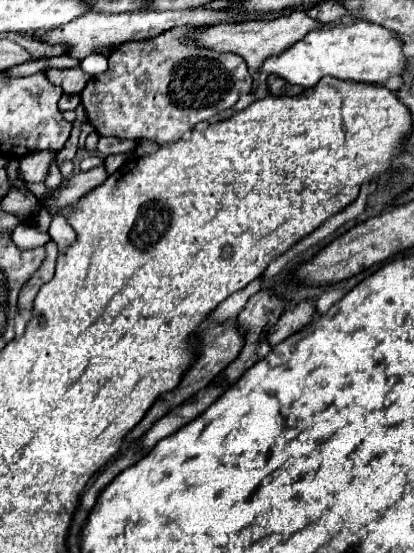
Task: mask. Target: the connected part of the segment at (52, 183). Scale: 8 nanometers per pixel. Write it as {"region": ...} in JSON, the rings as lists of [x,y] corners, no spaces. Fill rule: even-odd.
{"region":[[[56,157],[53,159],[47,179],[44,184],[48,189],[47,194],[51,194],[63,181],[63,176],[56,163]]]}

